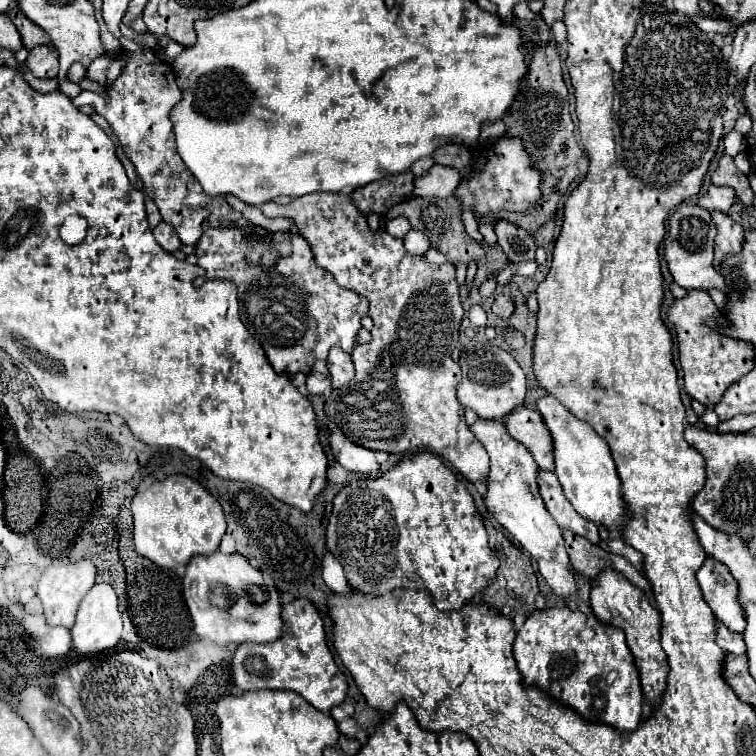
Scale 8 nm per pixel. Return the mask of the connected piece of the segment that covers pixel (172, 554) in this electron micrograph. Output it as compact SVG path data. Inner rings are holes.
M169 475L165 481L155 481L149 489L145 489L133 497L131 511L133 511L133 519L135 519L133 541L135 541L137 553L165 569L175 570L179 565L187 565L187 561L193 555L211 555L213 551L217 551L217 547L225 535L225 529L227 529L219 501L199 481L195 481L187 475Z

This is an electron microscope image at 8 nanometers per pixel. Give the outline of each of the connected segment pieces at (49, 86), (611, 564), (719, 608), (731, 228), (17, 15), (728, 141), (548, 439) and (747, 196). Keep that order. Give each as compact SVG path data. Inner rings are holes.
M25 69L25 79L29 85L33 85L35 89L41 89L43 93L51 93L51 91L59 91L59 79L37 79L37 77L31 77L31 73L27 73Z
M565 531L563 539L565 539L565 545L567 545L567 553L569 553L571 565L581 575L585 575L589 579L595 579L601 571L605 571L609 567L609 569L615 569L615 571L623 573L623 577L629 583L633 583L635 587L643 589L649 597L653 595L651 583L647 581L647 577L643 573L635 571L629 565L629 561L625 561L623 557L605 553L599 545L591 545L587 539L583 539L583 537L579 537L579 535L571 533L571 531Z
M707 557L703 567L697 571L697 581L715 617L721 623L725 623L731 631L743 633L745 629L743 605L739 603L739 597L737 597L739 587L729 567L713 557Z
M711 213L713 221L717 223L717 237L715 237L715 271L721 273L723 259L735 253L741 253L743 245L743 229L739 223L729 219L723 213Z
M11 9L9 15L11 15L15 27L19 29L21 37L23 37L25 49L33 49L33 47L37 47L37 45L49 45L49 47L53 49L53 41L47 37L47 33L43 33L43 29L41 29L39 25L35 25L31 19L23 17L21 11Z
M729 131L725 135L725 139L723 139L723 145L725 145L725 153L731 155L731 157L735 157L739 151L743 151L745 137L739 135L739 133L735 133L735 131Z
M519 407L519 409L515 409L515 413L511 413L511 417L507 417L505 425L507 425L509 433L515 435L515 439L519 439L519 443L529 445L537 465L543 471L551 471L551 473L555 471L553 437L547 431L547 425L539 411Z
M727 155L721 157L719 169L711 175L711 181L713 181L715 185L729 185L729 187L733 187L735 193L737 193L737 199L739 199L745 207L751 207L751 205L753 205L755 195L753 195L753 191L751 191L751 187L749 187L749 179L747 179L747 175L743 175L743 173L735 167L735 163L733 163L731 157L727 157Z

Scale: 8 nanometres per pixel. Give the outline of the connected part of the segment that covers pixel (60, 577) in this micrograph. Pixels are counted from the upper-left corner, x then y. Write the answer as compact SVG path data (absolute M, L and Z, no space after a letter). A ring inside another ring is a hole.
M77 561L77 563L69 563L69 565L63 565L63 563L55 563L55 565L49 565L41 579L39 579L39 587L37 587L37 595L43 603L43 609L45 609L45 619L49 625L63 625L63 627L73 627L75 623L75 613L77 613L77 607L81 603L81 599L85 597L85 593L93 587L95 583L95 575L97 575L97 569L91 561Z

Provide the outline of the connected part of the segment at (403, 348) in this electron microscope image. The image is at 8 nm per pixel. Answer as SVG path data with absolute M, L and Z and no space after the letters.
M313 193L293 199L289 205L261 203L255 205L265 217L291 217L297 231L309 241L319 267L333 273L335 281L369 299L369 317L373 319L373 341L353 351L355 377L343 389L333 389L327 397L325 413L339 429L357 445L371 451L407 455L409 451L429 451L451 463L471 483L487 483L487 451L469 431L463 407L457 401L457 385L461 367L451 359L451 351L459 339L459 323L463 307L459 301L459 285L455 283L453 265L431 265L423 257L407 255L403 239L393 239L385 229L371 233L367 219L357 213L347 193Z

